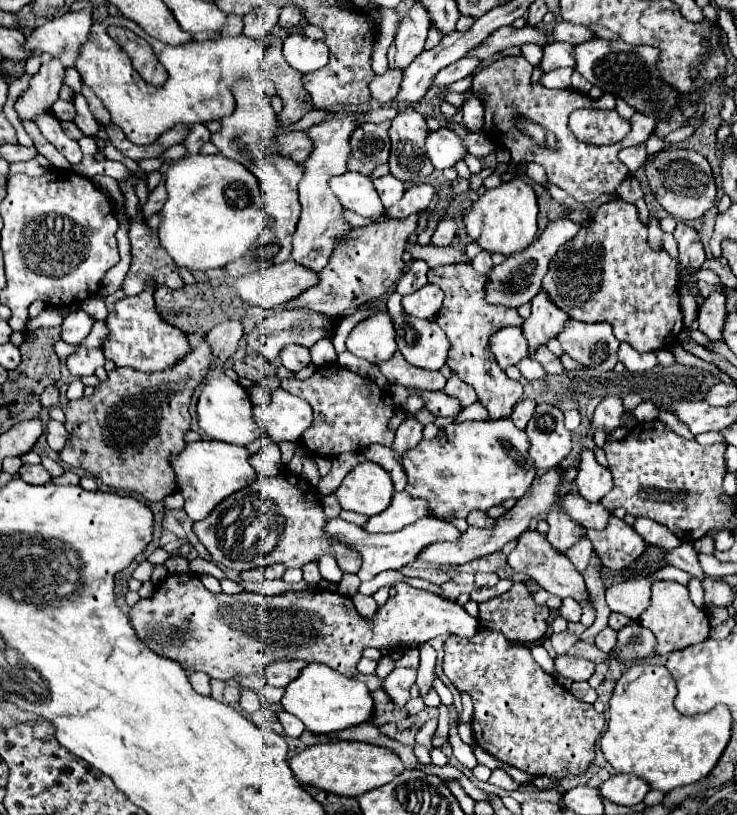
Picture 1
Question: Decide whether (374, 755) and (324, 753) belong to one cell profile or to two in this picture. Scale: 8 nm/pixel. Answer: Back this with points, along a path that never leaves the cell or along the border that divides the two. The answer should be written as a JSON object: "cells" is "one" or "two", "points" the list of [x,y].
{"cells":"one","points":[[349,760]]}

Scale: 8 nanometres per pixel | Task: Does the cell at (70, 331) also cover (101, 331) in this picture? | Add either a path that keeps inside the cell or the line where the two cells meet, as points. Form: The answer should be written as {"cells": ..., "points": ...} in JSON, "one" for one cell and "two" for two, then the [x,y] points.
{"cells":"two","points":[[81,345],[81,342],[83,342],[83,340],[87,338],[89,332],[91,332],[93,324],[96,321]]}

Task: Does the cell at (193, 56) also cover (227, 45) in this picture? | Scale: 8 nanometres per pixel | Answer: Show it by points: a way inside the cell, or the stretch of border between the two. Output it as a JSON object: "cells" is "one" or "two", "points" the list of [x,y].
{"cells":"one","points":[[208,54]]}

